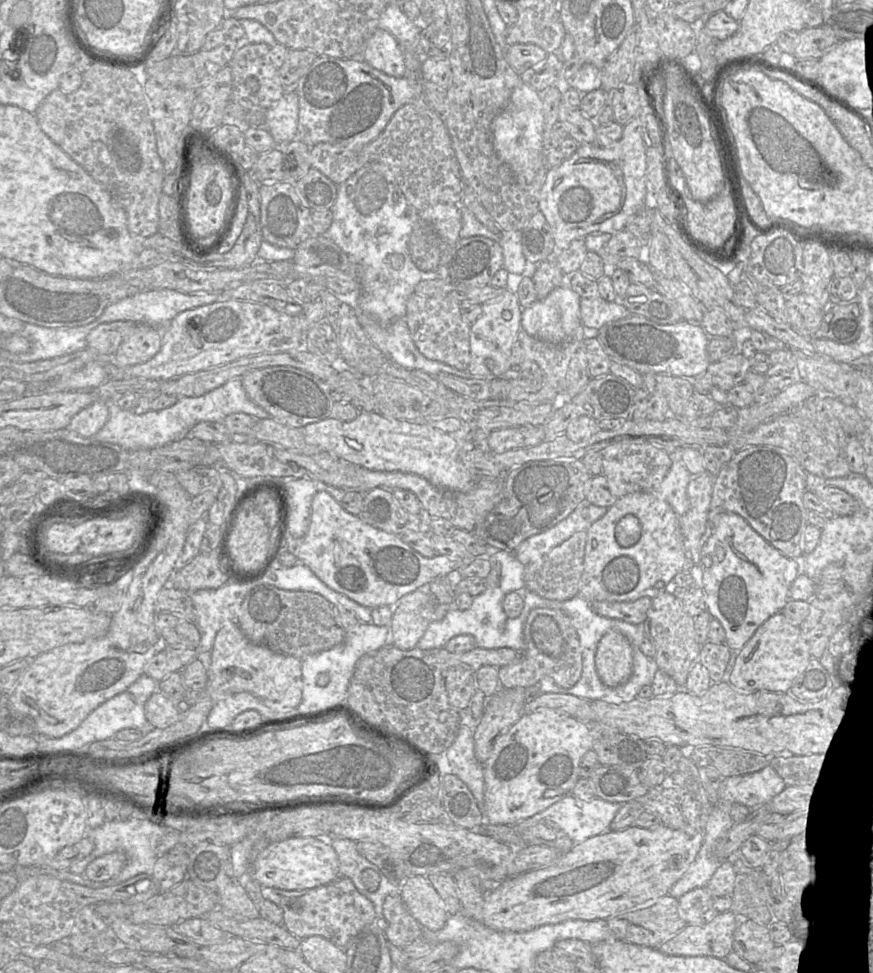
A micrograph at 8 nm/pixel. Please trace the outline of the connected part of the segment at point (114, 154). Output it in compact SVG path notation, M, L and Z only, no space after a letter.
M91 63L82 73L82 83L73 93L52 91L35 111L42 131L67 155L80 164L122 206L127 215L127 227L136 239L158 233L159 200L165 179L164 161L159 157L152 121L149 117L143 86L131 69Z

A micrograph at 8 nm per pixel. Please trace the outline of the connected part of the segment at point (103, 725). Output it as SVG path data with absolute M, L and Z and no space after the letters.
M142 674L125 691L100 704L70 733L59 738L50 738L39 734L30 736L37 738L37 741L40 743L38 751L44 751L86 748L90 743L111 738L116 732L123 729L148 730L153 727L150 726L146 719L144 706L148 698L157 689L158 682L152 677Z

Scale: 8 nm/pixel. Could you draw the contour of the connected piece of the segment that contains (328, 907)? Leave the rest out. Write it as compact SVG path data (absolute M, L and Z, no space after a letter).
M342 876L328 885L305 890L261 887L261 895L282 909L282 925L297 938L321 936L342 949L361 929L376 923L377 919L372 902L358 892L349 878Z

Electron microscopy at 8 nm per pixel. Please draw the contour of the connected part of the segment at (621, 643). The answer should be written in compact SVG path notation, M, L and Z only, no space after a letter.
M609 630L598 643L595 666L601 682L608 687L625 683L633 670L633 653L628 639Z

